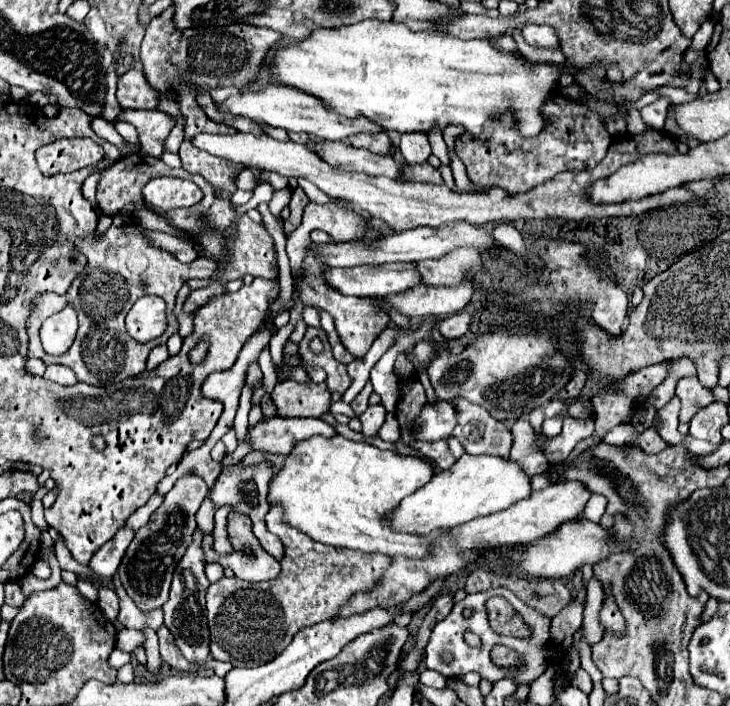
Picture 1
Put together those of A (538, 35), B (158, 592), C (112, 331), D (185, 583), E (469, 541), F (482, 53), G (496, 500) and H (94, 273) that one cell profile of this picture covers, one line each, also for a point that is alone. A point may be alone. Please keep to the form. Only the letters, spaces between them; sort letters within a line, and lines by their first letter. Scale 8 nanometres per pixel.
A
B
C H
D
E
F
G

